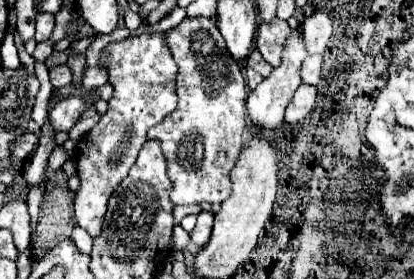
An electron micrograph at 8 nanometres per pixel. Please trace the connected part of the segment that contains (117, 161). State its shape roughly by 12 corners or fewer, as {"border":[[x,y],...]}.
{"border":[[163,33],[107,45],[113,97],[79,141],[75,219],[101,233],[147,131],[177,107]]}

